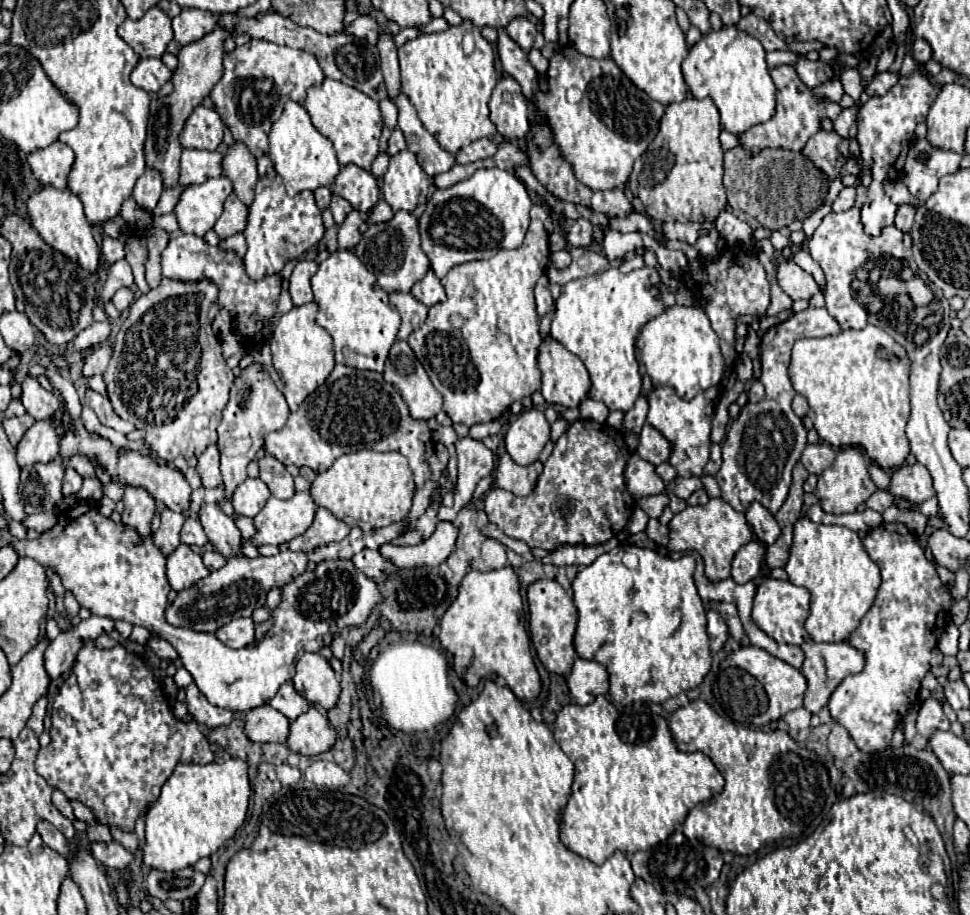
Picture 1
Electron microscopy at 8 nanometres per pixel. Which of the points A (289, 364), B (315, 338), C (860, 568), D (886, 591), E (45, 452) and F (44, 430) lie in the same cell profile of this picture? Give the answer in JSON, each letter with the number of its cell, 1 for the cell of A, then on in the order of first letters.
{"A":1,"B":1,"C":2,"D":3,"E":4,"F":4}

